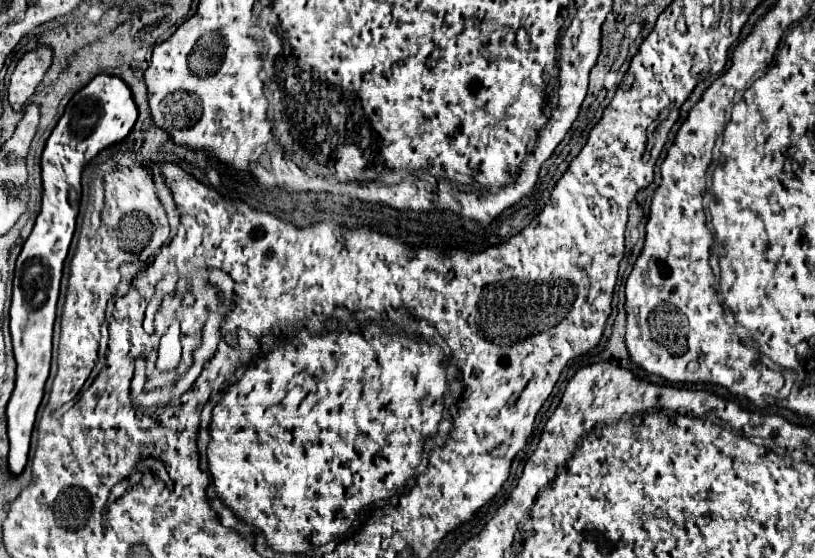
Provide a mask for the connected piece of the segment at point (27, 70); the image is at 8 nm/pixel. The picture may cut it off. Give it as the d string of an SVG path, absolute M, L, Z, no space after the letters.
M39 46L37 50L27 52L15 66L9 82L9 102L13 110L21 110L25 102L35 92L37 84L43 80L47 68L51 66L53 52L49 46Z

